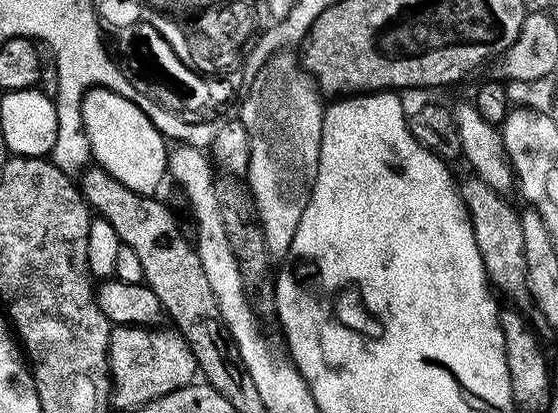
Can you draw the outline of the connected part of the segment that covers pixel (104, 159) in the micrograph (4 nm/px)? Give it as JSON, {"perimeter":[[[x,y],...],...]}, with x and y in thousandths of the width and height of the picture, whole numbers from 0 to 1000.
{"perimeter":[[[167,211],[154,220],[145,274],[168,392],[247,472],[276,475],[292,443],[292,424],[296,433],[301,421],[303,356],[274,293],[253,274],[247,252],[192,211]]]}

